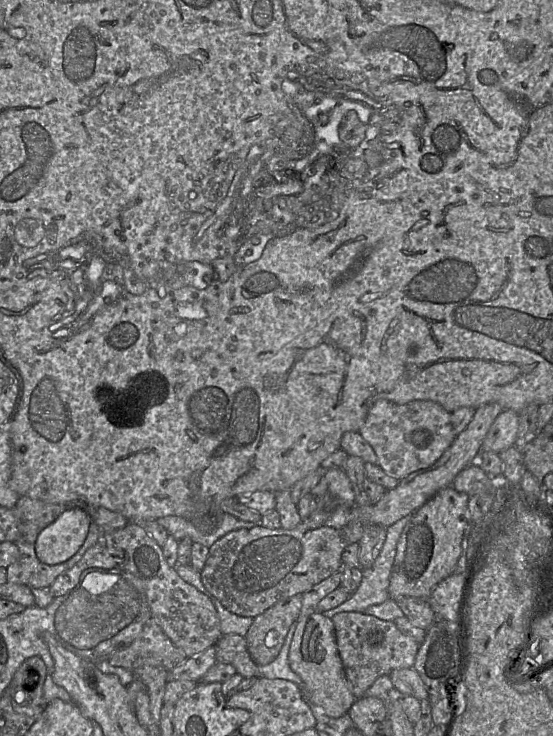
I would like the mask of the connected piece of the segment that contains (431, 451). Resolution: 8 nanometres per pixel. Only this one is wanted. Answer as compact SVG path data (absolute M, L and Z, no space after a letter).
M378 400L369 409L359 433L373 448L378 465L398 480L433 465L456 438L451 413L431 400L414 400L406 404Z

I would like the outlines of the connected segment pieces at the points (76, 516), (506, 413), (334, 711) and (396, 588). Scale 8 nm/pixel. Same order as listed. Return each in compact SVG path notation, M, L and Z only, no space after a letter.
M81 508L64 511L44 528L35 543L40 562L57 565L70 559L83 545L89 530L89 520Z
M503 410L491 425L484 438L481 451L500 453L514 446L519 427L519 413L513 410Z
M319 611L308 617L299 617L290 645L288 661L290 668L304 682L303 696L307 702L322 707L332 718L339 718L349 712L356 698L349 688L331 618Z
M448 486L412 514L397 543L388 587L390 598L428 599L438 583L454 574L463 536L470 533L468 500L468 494Z

